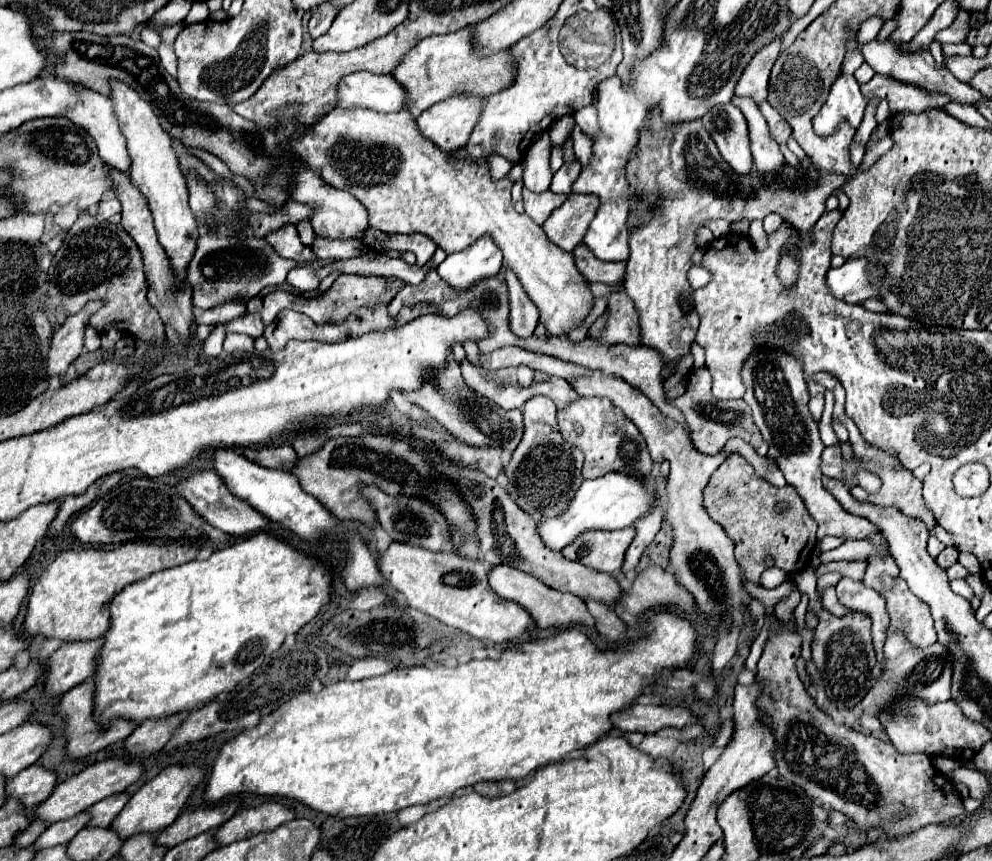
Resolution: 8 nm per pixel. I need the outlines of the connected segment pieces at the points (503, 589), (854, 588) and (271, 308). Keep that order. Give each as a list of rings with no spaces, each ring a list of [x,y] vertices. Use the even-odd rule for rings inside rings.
[[[507,564],[495,566],[489,572],[489,586],[499,598],[513,600],[513,602],[525,606],[529,610],[529,614],[535,618],[537,626],[541,626],[541,628],[565,630],[567,626],[573,626],[573,624],[585,624],[589,628],[595,628],[593,616],[591,616],[591,612],[587,610],[587,606],[581,598],[577,598],[573,594],[567,594],[567,592],[553,590],[553,588],[545,586],[543,582],[539,582],[537,578],[533,578],[533,576],[521,572],[521,570],[515,570],[513,566],[507,566]]]
[[[841,578],[835,588],[837,588],[839,602],[843,602],[851,610],[865,612],[871,616],[871,620],[873,620],[871,634],[873,634],[873,644],[875,644],[875,652],[879,658],[877,670],[881,670],[881,646],[885,642],[885,628],[889,624],[883,596],[877,594],[875,590],[867,588],[863,582],[855,582],[851,578]]]
[[[339,276],[335,280],[335,284],[321,296],[317,298],[303,298],[303,296],[295,296],[283,290],[277,290],[273,294],[267,294],[263,298],[263,308],[261,308],[261,320],[267,324],[271,324],[275,320],[275,316],[289,308],[289,310],[297,310],[307,314],[315,324],[341,324],[345,322],[353,312],[357,312],[359,308],[377,308],[381,302],[389,304],[393,300],[393,296],[405,286],[403,280],[389,280],[385,276]]]

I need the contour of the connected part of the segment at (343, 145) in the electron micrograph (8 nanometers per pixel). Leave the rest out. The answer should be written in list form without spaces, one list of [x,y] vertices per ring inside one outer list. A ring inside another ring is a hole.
[[[293,103],[278,110],[280,114],[277,114],[277,118],[281,120],[281,128],[277,132],[285,138],[285,146],[291,152],[295,152],[311,170],[315,170],[323,182],[327,182],[337,190],[345,190],[353,194],[367,208],[369,224],[373,228],[379,228],[383,232],[399,232],[399,234],[413,234],[413,232],[425,234],[447,254],[465,250],[481,236],[489,234],[503,252],[501,270],[503,272],[511,270],[519,278],[521,286],[539,308],[541,320],[545,322],[547,330],[553,336],[569,336],[591,314],[595,306],[595,296],[591,294],[589,280],[577,270],[571,252],[563,252],[543,234],[541,226],[537,226],[531,218],[525,218],[523,214],[517,214],[513,210],[511,204],[513,180],[509,180],[507,176],[501,180],[493,180],[487,162],[459,160],[453,154],[443,152],[419,132],[417,120],[409,112],[377,114],[375,110],[369,108],[343,110],[335,106],[333,110],[329,110],[329,114],[313,122],[311,128],[299,124],[297,114],[301,108],[303,108],[301,104]],[[299,128],[305,130],[299,134],[297,140],[295,132]]]

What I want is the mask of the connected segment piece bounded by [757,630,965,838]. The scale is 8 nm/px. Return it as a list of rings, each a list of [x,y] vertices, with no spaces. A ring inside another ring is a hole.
[[[773,630],[769,634],[769,640],[765,642],[763,654],[757,664],[757,680],[767,684],[767,690],[759,698],[759,710],[763,720],[769,722],[769,726],[775,726],[775,738],[777,738],[777,768],[779,774],[799,786],[803,794],[809,798],[819,798],[825,802],[827,808],[843,812],[847,818],[853,820],[853,824],[861,832],[869,832],[873,828],[881,830],[887,838],[893,836],[907,836],[919,830],[921,826],[933,824],[933,822],[947,822],[955,816],[965,814],[963,800],[953,790],[953,782],[939,774],[925,754],[897,754],[895,746],[891,742],[877,740],[873,736],[865,736],[861,732],[855,732],[853,728],[847,728],[845,724],[835,724],[833,718],[819,710],[815,704],[815,698],[805,692],[797,670],[795,660],[801,654],[801,636],[797,632],[789,630]]]

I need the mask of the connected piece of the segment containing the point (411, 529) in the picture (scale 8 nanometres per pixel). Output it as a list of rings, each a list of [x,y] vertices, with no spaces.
[[[375,486],[365,488],[363,494],[369,498],[373,508],[377,510],[377,518],[383,530],[393,540],[417,544],[433,552],[453,552],[453,544],[449,542],[449,532],[445,530],[445,518],[441,518],[441,514],[437,514],[437,510],[433,510],[433,506],[429,506],[427,502],[421,502],[419,498],[391,498],[383,494],[381,490],[377,490]]]

